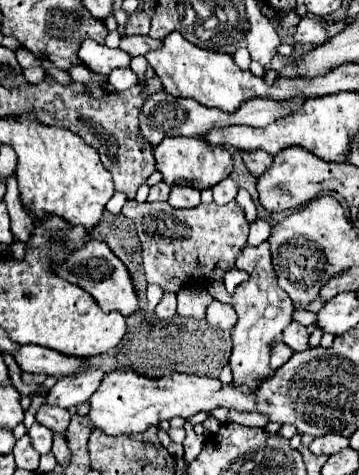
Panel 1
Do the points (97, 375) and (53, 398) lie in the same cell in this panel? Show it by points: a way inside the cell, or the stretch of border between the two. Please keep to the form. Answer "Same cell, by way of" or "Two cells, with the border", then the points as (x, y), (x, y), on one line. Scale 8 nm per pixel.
Same cell, by way of (84, 379), (61, 390)

